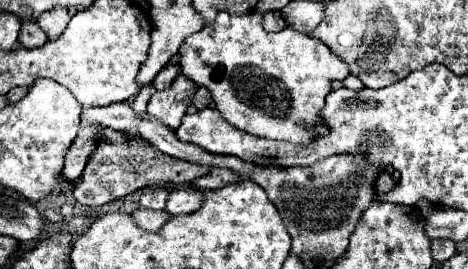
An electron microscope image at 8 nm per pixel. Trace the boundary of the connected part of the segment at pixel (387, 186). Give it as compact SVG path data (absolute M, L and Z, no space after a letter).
M380 173L380 175L376 177L374 191L380 195L380 193L386 193L386 191L390 191L394 185L396 185L396 183L394 183L394 177L392 177L392 175L388 175L388 173Z

